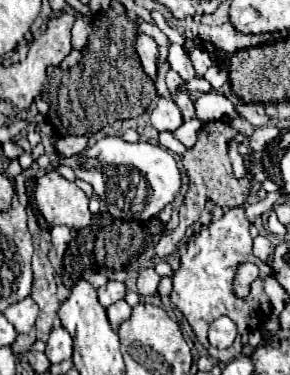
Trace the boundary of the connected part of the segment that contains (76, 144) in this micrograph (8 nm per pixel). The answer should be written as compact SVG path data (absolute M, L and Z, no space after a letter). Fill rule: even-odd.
M64 136L58 140L56 150L64 152L64 156L80 154L88 146L88 136Z

